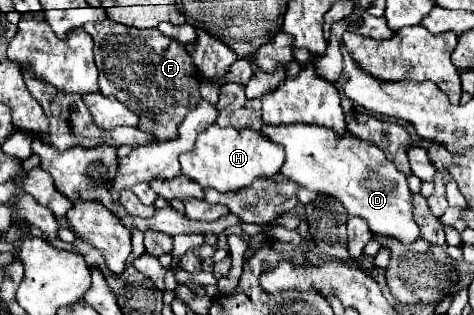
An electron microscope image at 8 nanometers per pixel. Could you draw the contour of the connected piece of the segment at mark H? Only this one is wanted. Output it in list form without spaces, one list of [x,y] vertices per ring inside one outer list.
[[[211,124],[205,132],[199,134],[195,148],[179,156],[179,162],[181,162],[181,172],[187,178],[195,180],[203,188],[211,186],[227,194],[227,192],[237,192],[241,188],[247,188],[259,178],[279,174],[285,162],[285,150],[283,146],[271,142],[261,132],[237,132],[231,126],[221,128],[217,124]]]

